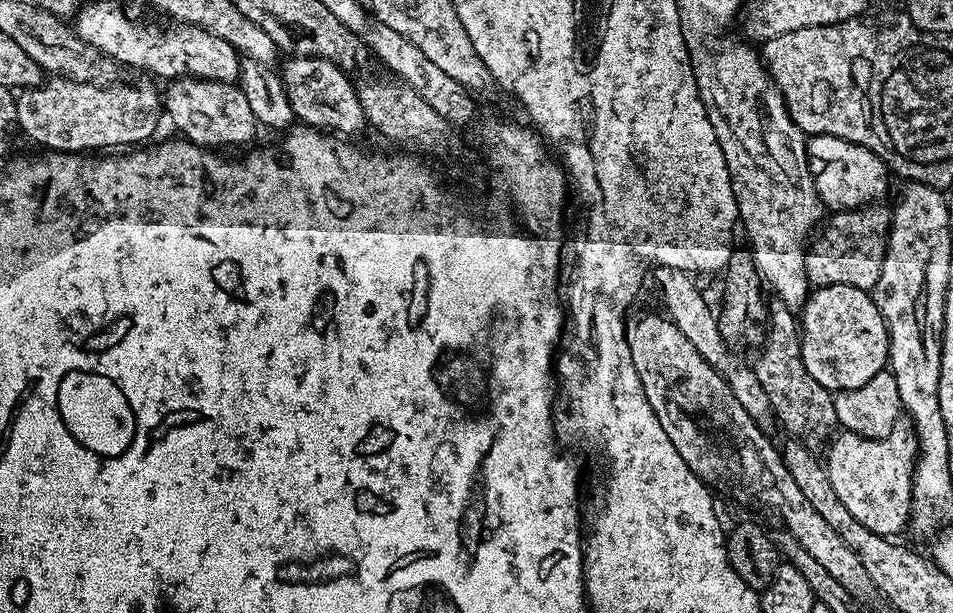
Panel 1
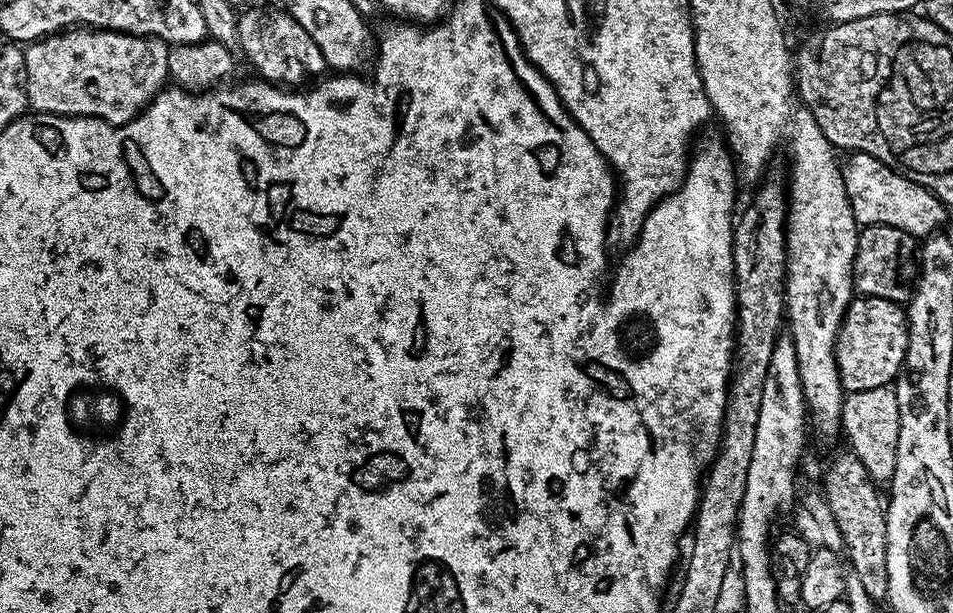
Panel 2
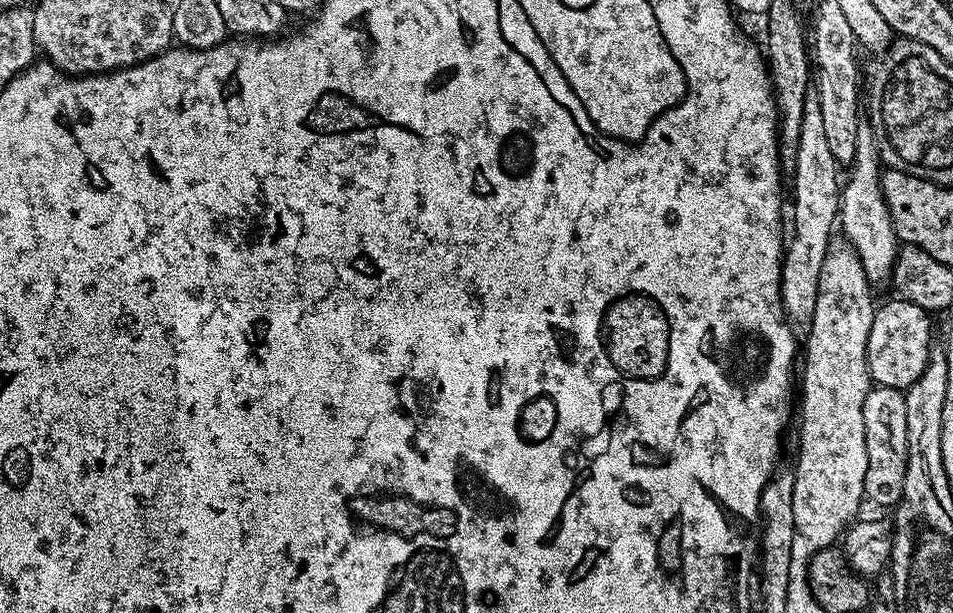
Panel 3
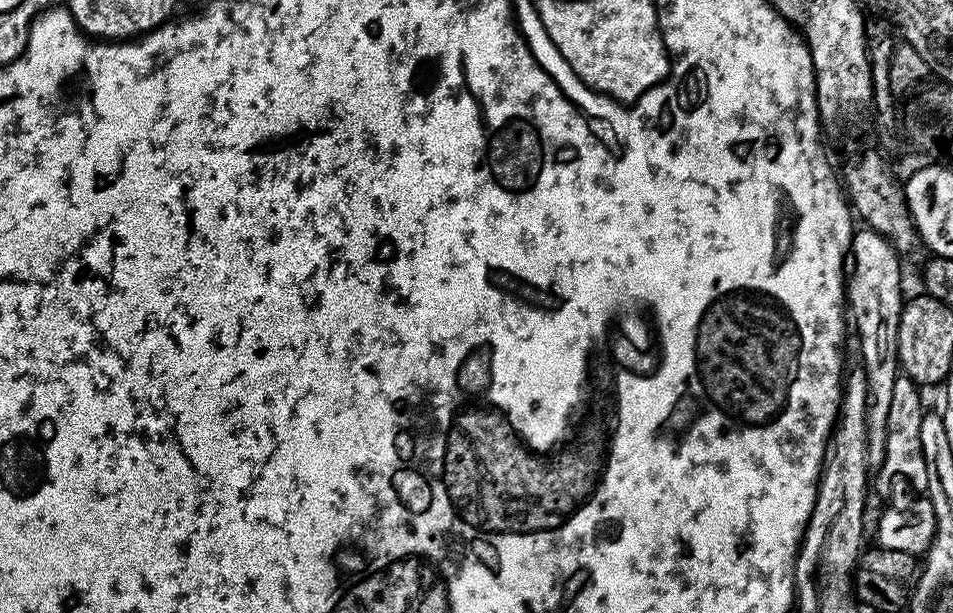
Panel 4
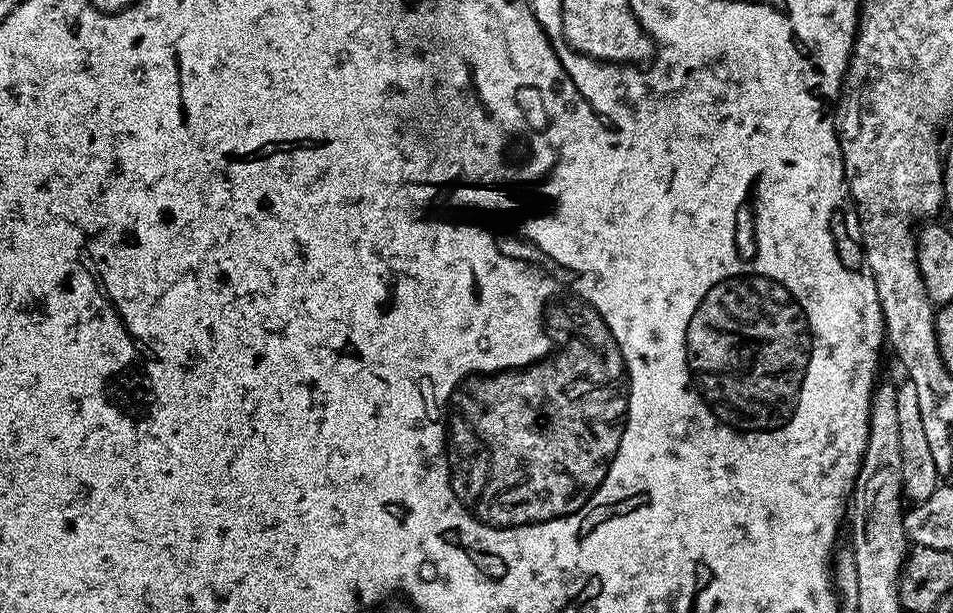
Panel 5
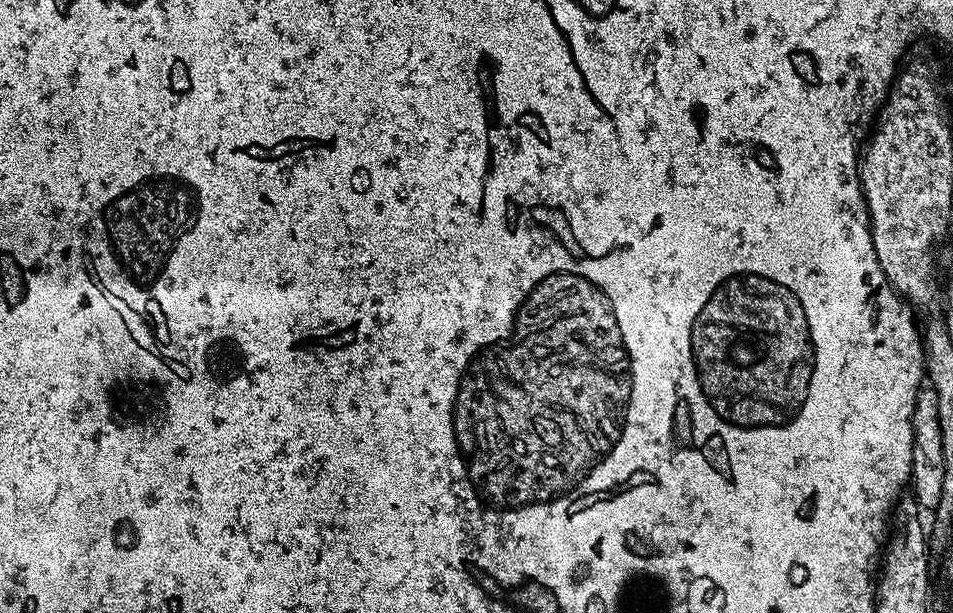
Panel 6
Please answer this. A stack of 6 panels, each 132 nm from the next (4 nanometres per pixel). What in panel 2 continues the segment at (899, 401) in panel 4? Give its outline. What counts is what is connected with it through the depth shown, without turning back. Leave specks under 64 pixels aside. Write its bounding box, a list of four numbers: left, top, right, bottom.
[842,386,898,482]

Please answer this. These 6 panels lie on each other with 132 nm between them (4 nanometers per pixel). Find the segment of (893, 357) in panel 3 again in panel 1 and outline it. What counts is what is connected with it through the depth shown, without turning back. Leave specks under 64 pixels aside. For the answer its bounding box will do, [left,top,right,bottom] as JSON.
[798,286,888,392]

